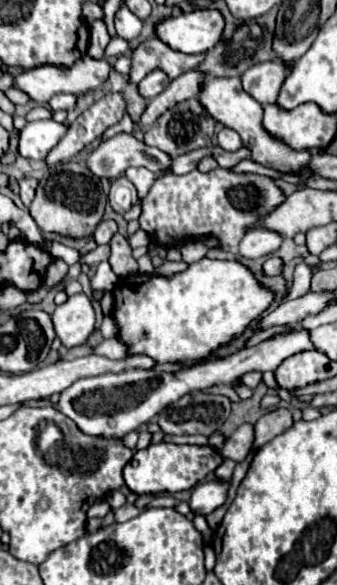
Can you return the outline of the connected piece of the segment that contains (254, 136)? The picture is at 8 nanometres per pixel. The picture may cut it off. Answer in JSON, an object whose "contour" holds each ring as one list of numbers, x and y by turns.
{"contour":[[207,78,205,88,201,90,201,104,207,108,207,112,217,122,225,124,227,128,235,130,241,136,243,146,249,150,253,162,263,164,267,168,273,168,281,174,293,174,299,178,311,178,313,176,309,150,295,150,289,144,283,144,283,140,271,136,263,128,263,106,243,90,239,78]]}

